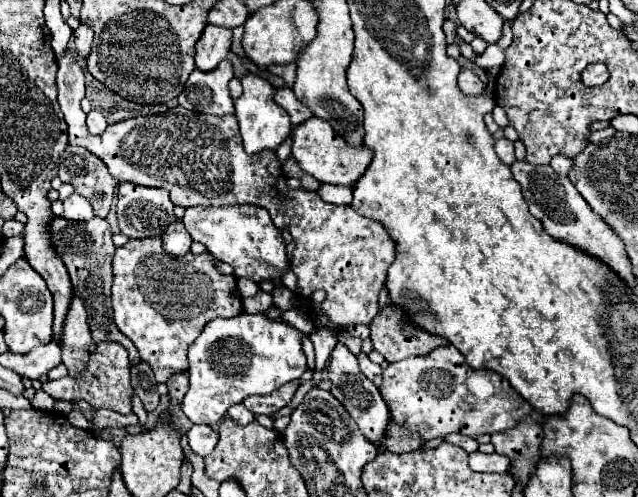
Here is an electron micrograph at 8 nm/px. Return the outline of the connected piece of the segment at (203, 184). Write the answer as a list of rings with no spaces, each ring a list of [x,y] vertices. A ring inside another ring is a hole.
[[[66,47],[62,57],[58,59],[58,105],[64,113],[68,123],[70,143],[78,147],[86,147],[90,153],[100,157],[108,167],[110,175],[116,177],[120,183],[136,183],[146,187],[162,187],[170,191],[170,199],[174,205],[184,209],[188,207],[222,207],[222,205],[258,205],[270,213],[274,225],[280,231],[288,231],[296,243],[292,251],[292,271],[298,277],[296,293],[302,299],[312,301],[312,293],[322,289],[326,299],[320,303],[320,311],[336,325],[370,325],[378,313],[378,291],[386,281],[386,271],[394,261],[394,241],[388,237],[384,227],[378,221],[366,219],[358,215],[350,205],[332,205],[318,197],[316,191],[306,189],[290,189],[286,183],[286,175],[282,171],[282,163],[278,161],[276,153],[264,155],[248,155],[242,149],[238,121],[234,115],[204,115],[196,111],[188,111],[184,107],[174,107],[166,113],[148,115],[148,117],[132,117],[118,123],[110,123],[102,135],[90,135],[86,129],[86,113],[80,109],[80,99],[84,97],[84,71],[76,61],[76,51]]]

